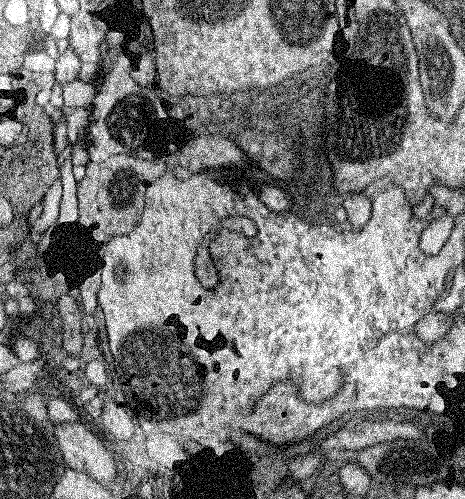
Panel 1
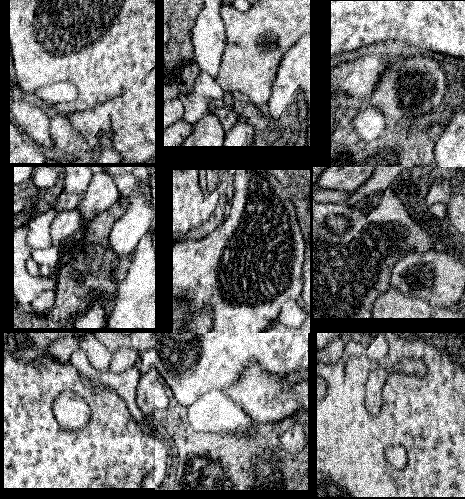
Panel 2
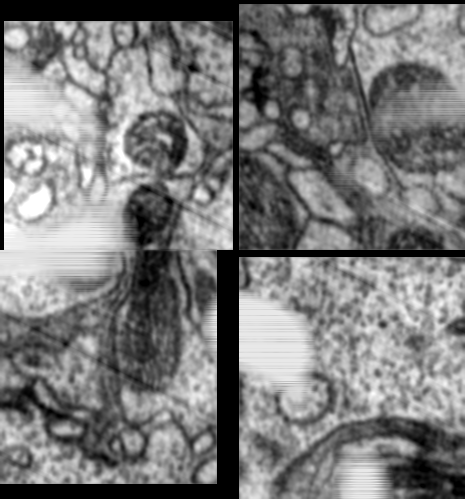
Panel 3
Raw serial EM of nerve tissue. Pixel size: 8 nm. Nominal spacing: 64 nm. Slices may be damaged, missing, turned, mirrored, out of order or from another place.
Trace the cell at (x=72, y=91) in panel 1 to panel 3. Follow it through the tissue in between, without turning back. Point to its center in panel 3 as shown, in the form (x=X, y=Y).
(x=91, y=108)

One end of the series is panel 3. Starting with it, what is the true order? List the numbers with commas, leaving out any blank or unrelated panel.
3, 1, 2

